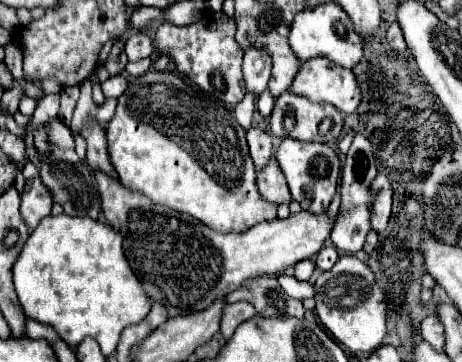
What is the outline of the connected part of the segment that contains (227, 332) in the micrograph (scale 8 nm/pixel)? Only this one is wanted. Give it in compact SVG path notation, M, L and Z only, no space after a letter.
M240 301L240 303L234 303L234 305L226 305L224 317L222 317L222 323L220 323L220 333L226 339L230 339L234 335L234 329L240 323L252 319L254 315L256 315L256 309L250 303L246 303L246 301Z

